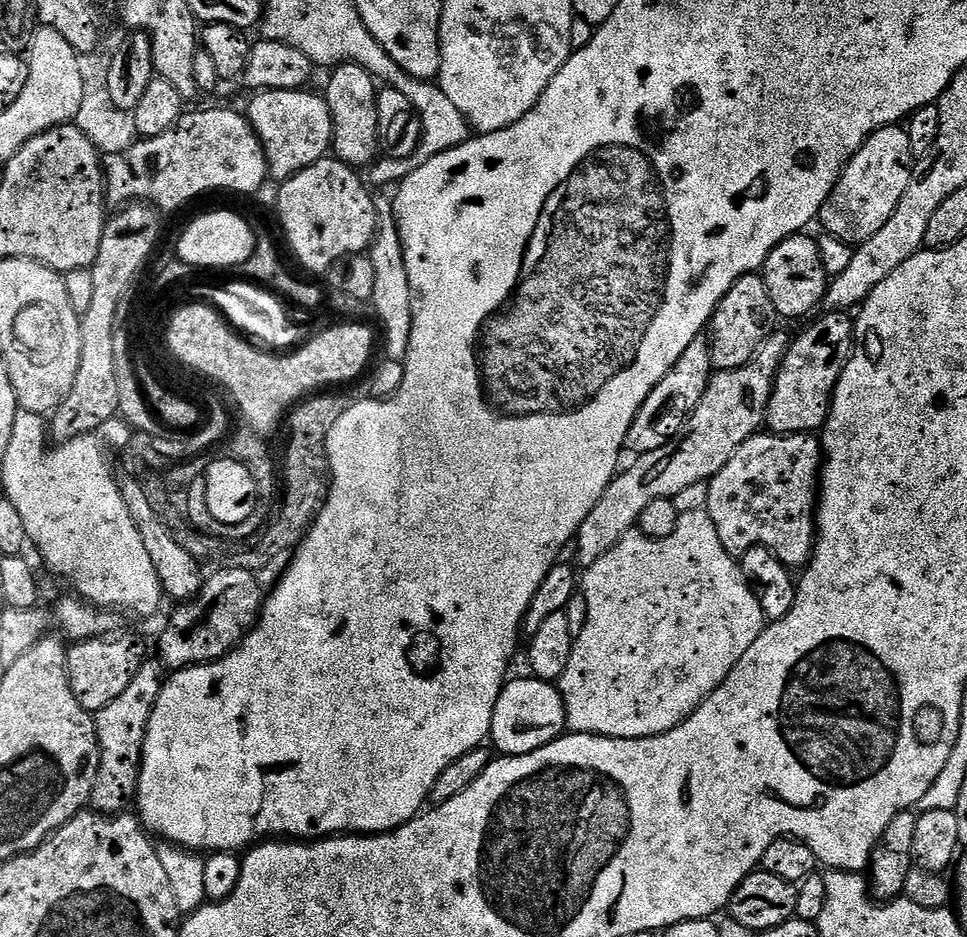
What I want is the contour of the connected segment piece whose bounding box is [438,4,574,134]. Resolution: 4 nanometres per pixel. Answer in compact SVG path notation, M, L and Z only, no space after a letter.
M560 4L556 12L548 12L548 16L532 16L532 36L536 40L488 40L484 36L484 44L476 40L476 48L468 44L464 52L448 52L448 56L440 56L440 70L438 73L438 86L450 98L465 120L477 133L487 134L489 132L501 132L512 124L523 121L524 115L538 102L538 98L546 90L546 86L562 70L562 66L572 55L571 46L571 24L574 17L572 4Z

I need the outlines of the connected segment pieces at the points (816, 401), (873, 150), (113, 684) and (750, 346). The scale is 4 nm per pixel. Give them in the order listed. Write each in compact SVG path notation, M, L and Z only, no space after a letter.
M840 310L825 311L825 316L817 315L805 332L800 332L789 343L788 352L776 375L776 385L768 403L766 424L776 434L812 434L827 425L832 410L832 395L836 393L836 383L842 378L854 347L854 320L851 315Z
M900 126L877 128L855 154L846 161L836 185L832 187L832 193L826 198L826 202L820 207L819 223L824 223L823 231L830 236L838 236L845 242L863 242L878 234L886 222L894 214L898 202L902 202L902 194L906 194L906 186L912 181L912 169L914 157L910 150L910 138L907 131Z
M115 636L82 640L73 643L66 652L66 671L70 690L78 703L93 714L110 706L110 702L114 702L114 698L118 698L118 694L122 694L122 690L126 690L126 686L134 682L140 665L146 659L144 644L138 637Z
M756 274L740 277L736 285L720 299L716 311L712 313L710 345L715 367L723 370L725 368L740 368L747 364L760 351L761 344L768 339L774 328L772 320L776 319L776 307L763 279Z

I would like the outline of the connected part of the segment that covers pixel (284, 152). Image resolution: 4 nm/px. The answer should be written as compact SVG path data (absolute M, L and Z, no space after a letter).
M308 90L295 92L261 91L256 100L260 109L255 119L258 121L258 135L265 145L268 156L269 177L277 183L284 183L303 168L308 168L323 159L331 149L332 112L323 95L311 96Z

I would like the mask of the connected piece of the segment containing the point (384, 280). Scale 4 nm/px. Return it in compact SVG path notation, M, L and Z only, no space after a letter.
M391 203L376 204L378 227L376 239L372 241L370 257L374 266L374 290L372 300L384 323L384 332L388 335L388 353L392 358L403 357L408 350L410 326L412 325L412 287L406 274L404 247L400 241L400 230L396 226L394 208Z

